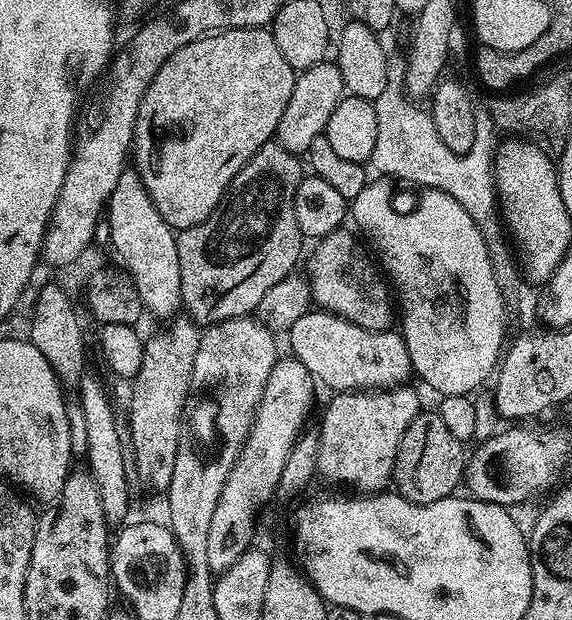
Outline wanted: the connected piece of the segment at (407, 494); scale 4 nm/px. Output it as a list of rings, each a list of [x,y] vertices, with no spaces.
[[[422,412],[417,415],[415,420],[411,420],[407,432],[403,432],[403,440],[399,444],[397,455],[395,456],[391,482],[395,487],[396,493],[400,494],[401,497],[420,506],[426,506],[435,500],[443,500],[450,497],[456,491],[453,489],[457,485],[459,487],[462,485],[465,477],[466,461],[466,447],[459,440],[455,440],[455,436],[451,436],[451,432],[443,425],[440,413]]]

